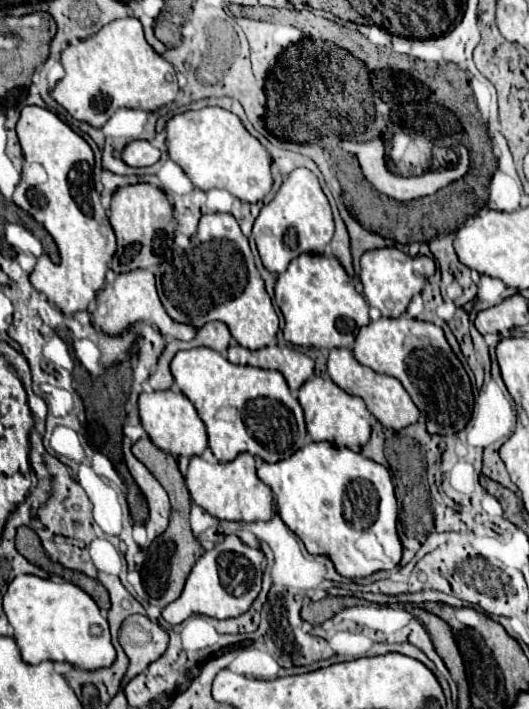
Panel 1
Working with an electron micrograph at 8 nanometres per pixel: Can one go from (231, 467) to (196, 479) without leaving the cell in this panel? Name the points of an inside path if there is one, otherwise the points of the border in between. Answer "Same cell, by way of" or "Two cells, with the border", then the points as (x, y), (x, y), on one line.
Same cell, by way of (215, 476)

